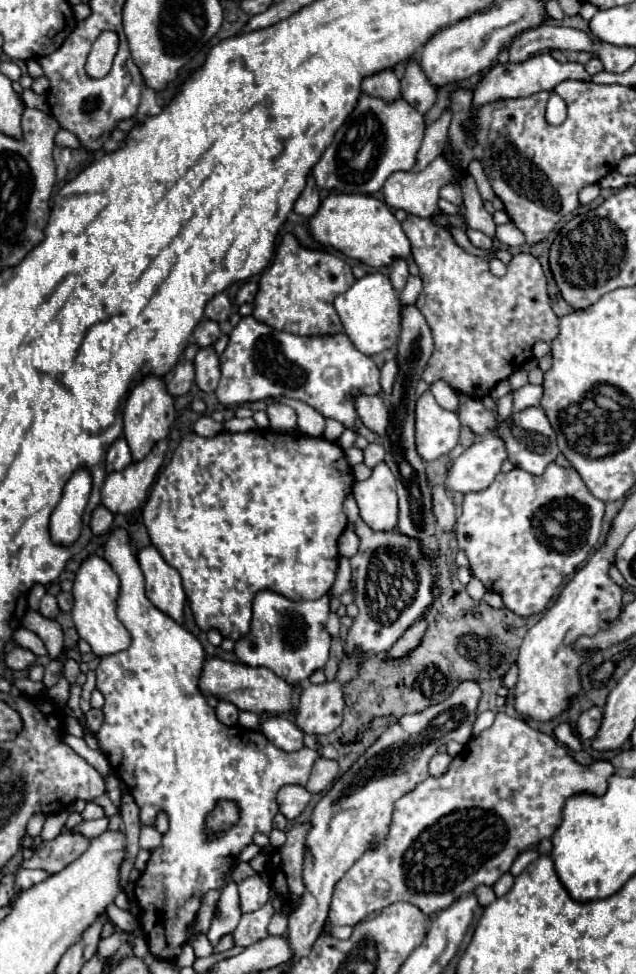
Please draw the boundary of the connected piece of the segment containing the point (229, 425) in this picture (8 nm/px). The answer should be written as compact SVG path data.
M233 417L233 419L225 421L225 431L229 431L229 433L247 433L247 431L253 431L253 429L257 429L257 423L251 417L249 419Z

